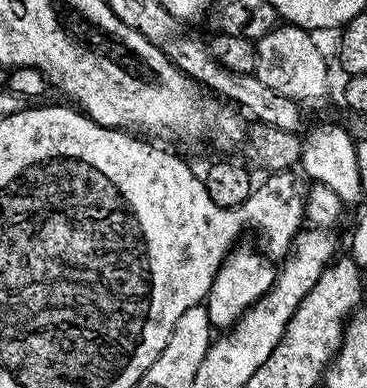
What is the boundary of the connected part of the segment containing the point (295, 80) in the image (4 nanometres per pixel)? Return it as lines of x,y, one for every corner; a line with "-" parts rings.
278,25
271,33
256,40
257,70
256,75
263,85
275,89
283,97
291,97
298,101
305,99
321,99
329,87
329,67
317,48
312,34
304,27

